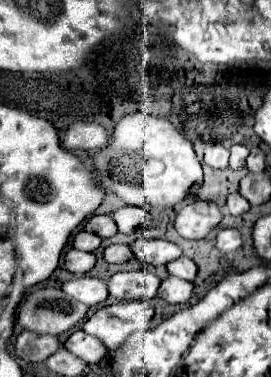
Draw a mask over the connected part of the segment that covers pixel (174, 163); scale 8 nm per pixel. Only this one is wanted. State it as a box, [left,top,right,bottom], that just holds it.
[94,112,202,208]

